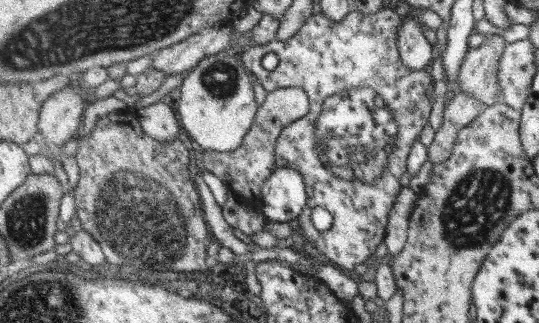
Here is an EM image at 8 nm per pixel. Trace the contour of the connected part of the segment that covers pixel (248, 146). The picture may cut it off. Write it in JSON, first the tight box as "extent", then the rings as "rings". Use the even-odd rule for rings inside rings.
{"extent":[198,87,311,209],"rings":[[[290,87],[267,92],[265,101],[259,106],[255,124],[252,125],[248,136],[244,137],[240,148],[230,153],[208,149],[205,151],[202,162],[200,160],[198,162],[203,165],[204,169],[219,178],[229,191],[240,194],[242,200],[246,200],[260,209],[263,202],[263,184],[276,169],[275,148],[279,136],[283,133],[284,128],[290,126],[292,122],[298,121],[299,118],[306,117],[308,113],[311,113],[311,102],[307,91],[303,88]]]}

